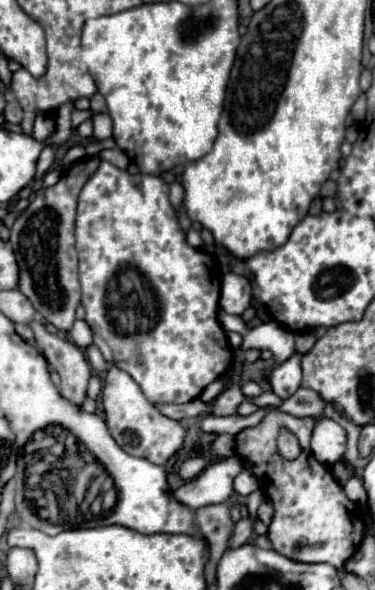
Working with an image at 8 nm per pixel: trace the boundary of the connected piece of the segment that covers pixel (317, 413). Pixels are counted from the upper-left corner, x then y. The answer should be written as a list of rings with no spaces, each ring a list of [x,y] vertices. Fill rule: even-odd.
[[[299,388],[291,398],[287,398],[279,410],[297,418],[321,418],[325,412],[325,400],[311,388]]]

